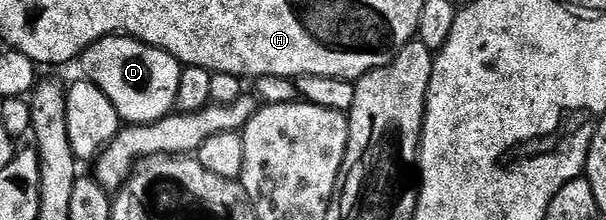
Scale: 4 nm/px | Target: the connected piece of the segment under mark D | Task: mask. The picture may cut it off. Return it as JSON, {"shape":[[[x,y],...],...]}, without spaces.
{"shape":[[[123,36],[103,38],[84,49],[84,53],[78,59],[78,66],[84,69],[83,77],[87,81],[93,82],[98,88],[102,88],[102,92],[106,92],[110,104],[114,104],[118,112],[121,123],[134,126],[150,124],[168,117],[177,109],[176,98],[179,96],[182,64],[165,50],[159,50],[157,46],[147,46],[145,42],[139,42],[136,38]]]}

